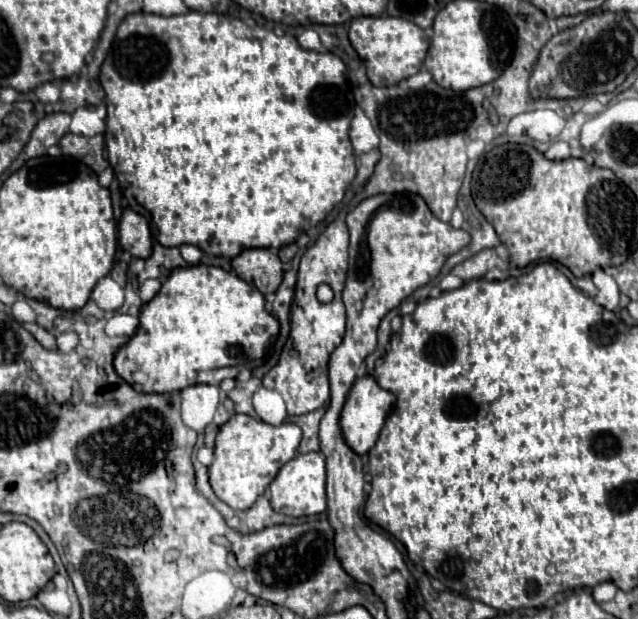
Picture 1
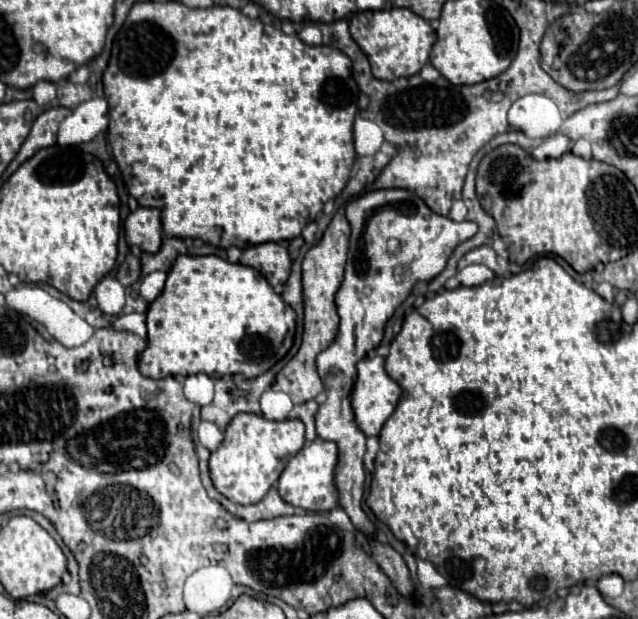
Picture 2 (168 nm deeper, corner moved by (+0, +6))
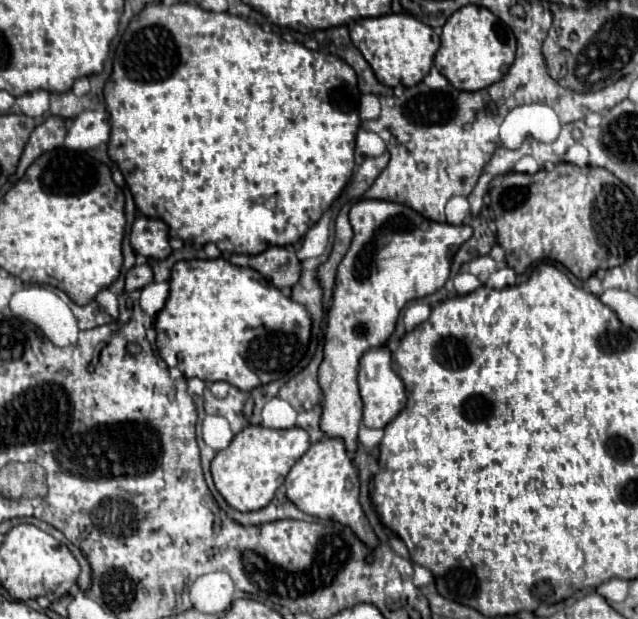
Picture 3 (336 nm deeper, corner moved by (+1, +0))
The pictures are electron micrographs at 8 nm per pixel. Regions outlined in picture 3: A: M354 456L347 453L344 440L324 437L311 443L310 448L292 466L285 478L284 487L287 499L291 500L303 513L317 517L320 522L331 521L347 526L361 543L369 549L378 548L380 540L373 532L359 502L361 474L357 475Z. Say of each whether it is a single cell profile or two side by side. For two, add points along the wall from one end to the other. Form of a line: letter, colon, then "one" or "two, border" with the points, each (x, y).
A: one

